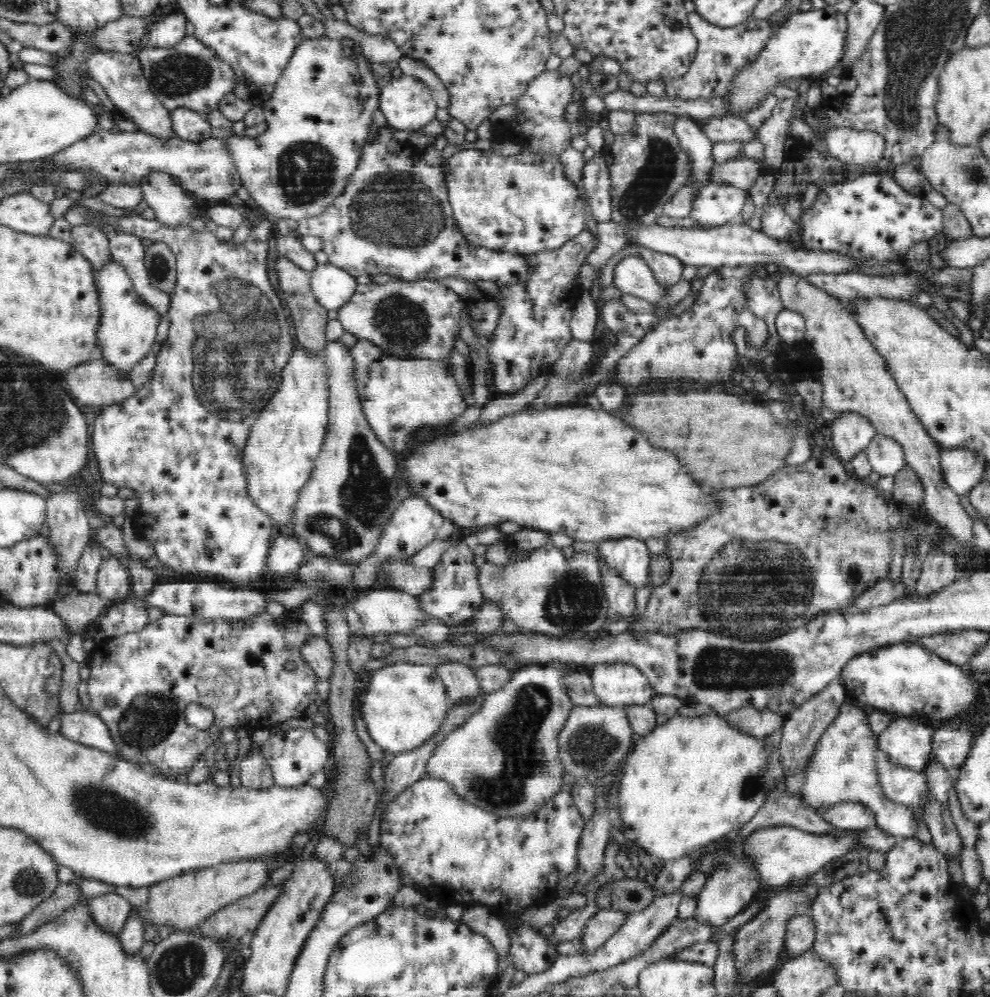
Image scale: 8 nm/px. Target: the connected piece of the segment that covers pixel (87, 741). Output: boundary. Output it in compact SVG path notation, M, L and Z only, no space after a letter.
M90 710L72 713L62 711L57 715L62 723L60 732L65 738L121 758L121 750L117 750L108 727L98 715Z

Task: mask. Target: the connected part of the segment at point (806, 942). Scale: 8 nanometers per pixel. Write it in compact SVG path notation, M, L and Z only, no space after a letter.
M797 914L790 919L785 932L786 958L796 958L813 947L815 928L808 914Z

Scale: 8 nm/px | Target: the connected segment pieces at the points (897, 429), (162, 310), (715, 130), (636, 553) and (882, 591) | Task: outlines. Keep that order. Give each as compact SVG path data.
M784 273L779 281L782 303L786 309L802 314L806 319L804 341L811 346L822 366L821 382L824 385L822 402L829 406L828 417L842 411L854 411L866 417L876 433L894 438L904 449L906 464L920 477L925 490L922 507L938 524L949 530L959 548L968 548L974 538L973 519L962 507L956 493L946 485L942 474L940 446L932 439L924 425L916 418L906 396L899 390L892 374L886 369L882 355L874 351L872 341L862 333L862 327L845 310L842 302L826 291L810 284L804 277Z
M104 229L103 233L109 239L109 252L112 259L117 259L125 266L125 271L132 279L135 291L140 295L150 309L158 311L158 317L169 313L170 297L160 289L152 286L145 267L145 248L142 240L130 233L122 233L122 229Z
M736 116L704 119L703 132L713 144L716 142L747 142L748 144L758 140L758 130L752 130L744 118L736 118Z
M622 537L621 541L598 541L597 556L599 560L603 560L603 564L607 564L613 570L626 580L634 590L648 587L651 592L654 588L649 587L648 580L648 564L650 560L650 552L646 548L644 541L638 541L634 537Z
M902 577L897 582L893 582L892 579L888 578L874 584L872 588L857 597L857 600L852 605L859 609L860 612L872 610L872 608L886 606L886 604L891 604L894 600L904 597L906 590L906 584L903 584Z

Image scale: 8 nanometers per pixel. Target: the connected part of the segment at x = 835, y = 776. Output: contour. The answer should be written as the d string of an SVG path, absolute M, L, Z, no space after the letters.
M844 704L838 710L838 716L832 725L824 732L824 736L816 744L816 752L812 762L809 762L806 780L800 790L802 801L810 808L828 810L832 804L841 805L840 802L856 802L864 805L866 809L874 811L876 826L897 838L912 838L918 828L918 814L906 805L892 802L881 789L881 782L870 786L870 778L876 778L877 773L877 748L876 738L866 726L864 710L858 710L854 704Z

